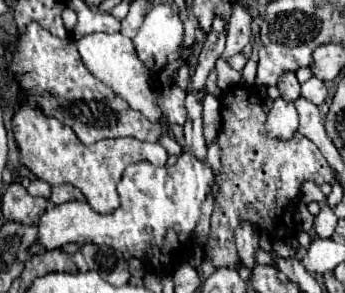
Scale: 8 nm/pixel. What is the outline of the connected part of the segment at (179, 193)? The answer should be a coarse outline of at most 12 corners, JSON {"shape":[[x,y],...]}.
{"shape":[[207,161],[131,163],[121,205],[51,205],[39,243],[99,243],[171,275],[211,189]]}

